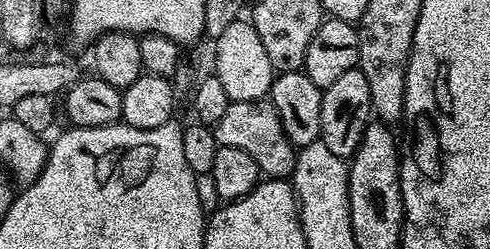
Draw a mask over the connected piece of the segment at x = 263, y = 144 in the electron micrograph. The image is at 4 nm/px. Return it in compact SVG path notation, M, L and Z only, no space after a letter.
M258 100L256 102L230 102L227 112L223 112L223 120L212 127L218 146L243 148L251 160L257 162L262 175L266 179L288 179L297 163L298 151L289 143L283 132L283 124L279 120L279 112L275 112L272 102Z

